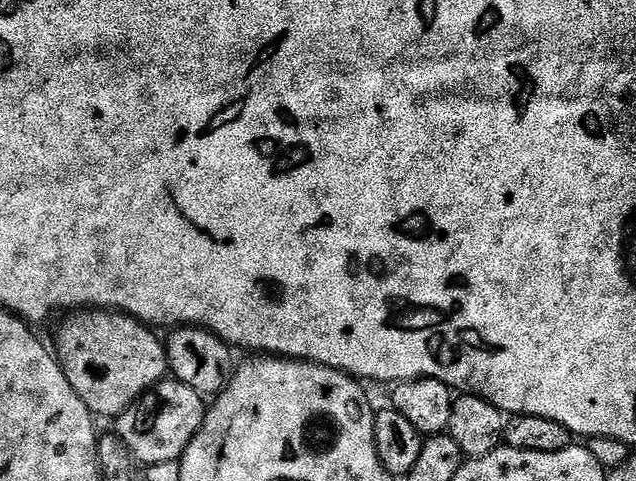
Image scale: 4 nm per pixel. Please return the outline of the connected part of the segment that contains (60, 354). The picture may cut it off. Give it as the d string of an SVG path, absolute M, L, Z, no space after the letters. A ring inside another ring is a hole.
M80 310L72 318L65 328L56 332L54 355L60 361L70 386L74 386L74 394L78 394L78 398L82 398L82 402L86 402L86 406L97 417L115 418L122 415L139 396L152 391L169 375L165 341L159 340L156 337L159 335L149 325L135 320L133 316L125 316L122 312L111 310Z

